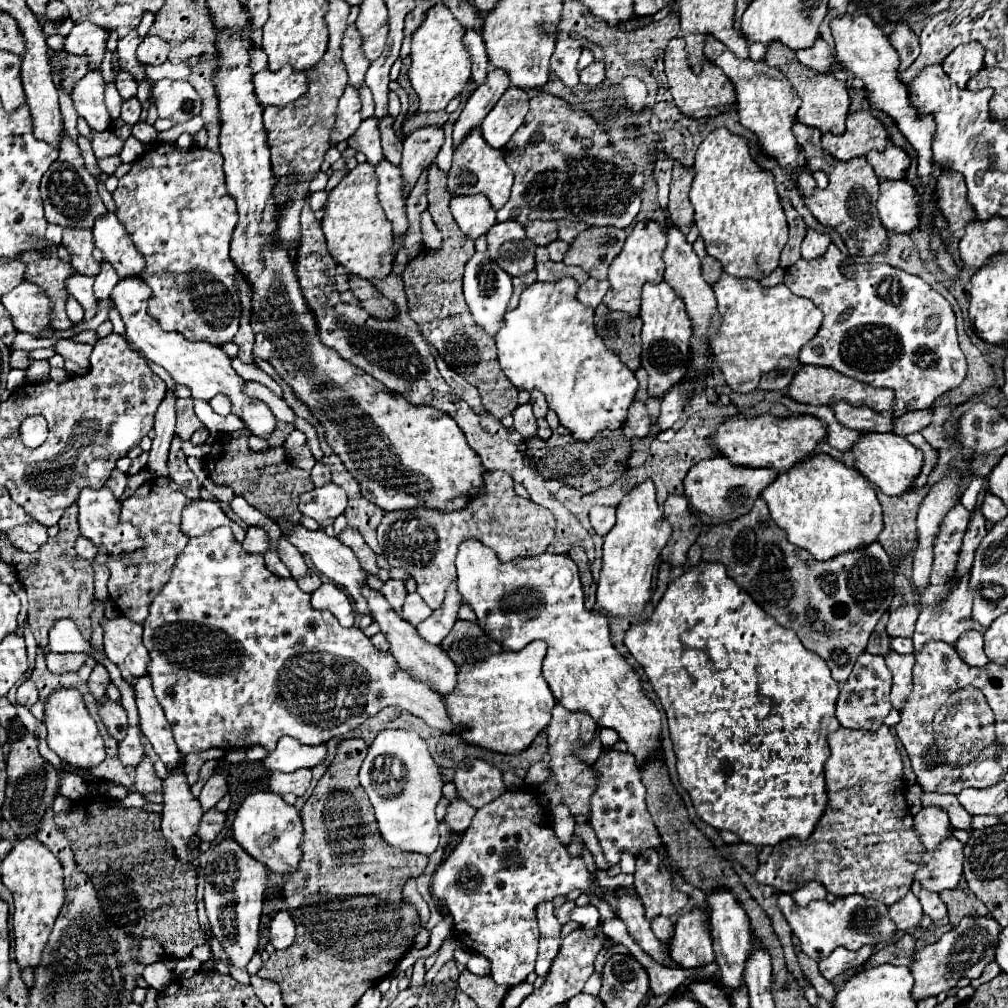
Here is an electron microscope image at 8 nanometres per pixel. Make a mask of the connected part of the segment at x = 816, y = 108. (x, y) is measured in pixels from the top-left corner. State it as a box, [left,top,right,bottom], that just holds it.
[765,43,851,135]

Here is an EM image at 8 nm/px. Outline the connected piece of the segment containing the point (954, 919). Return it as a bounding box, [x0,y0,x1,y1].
[939,887,987,927]

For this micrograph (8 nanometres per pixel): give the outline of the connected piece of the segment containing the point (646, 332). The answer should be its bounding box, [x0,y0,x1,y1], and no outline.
[641,281,691,397]

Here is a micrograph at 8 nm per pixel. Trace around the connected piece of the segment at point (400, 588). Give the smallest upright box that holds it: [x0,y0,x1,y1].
[381,579,407,619]

